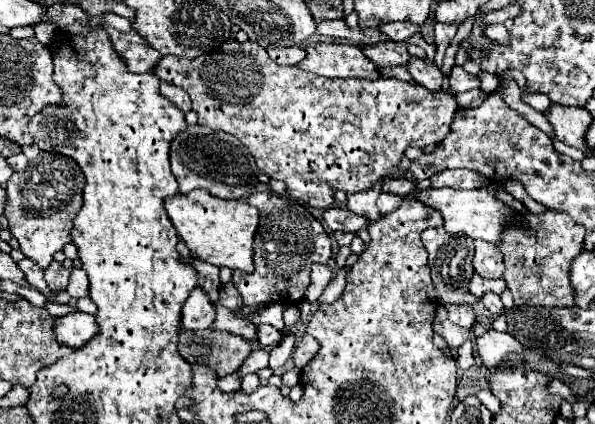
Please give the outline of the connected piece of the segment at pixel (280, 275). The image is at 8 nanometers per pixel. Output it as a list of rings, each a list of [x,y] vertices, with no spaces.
[[[258,192],[248,198],[248,204],[260,210],[260,224],[254,236],[254,272],[246,274],[236,270],[232,274],[232,284],[242,294],[244,306],[268,306],[274,302],[294,306],[304,300],[312,266],[330,264],[330,238],[324,232],[322,224],[308,212],[308,208],[294,200],[268,192]]]

